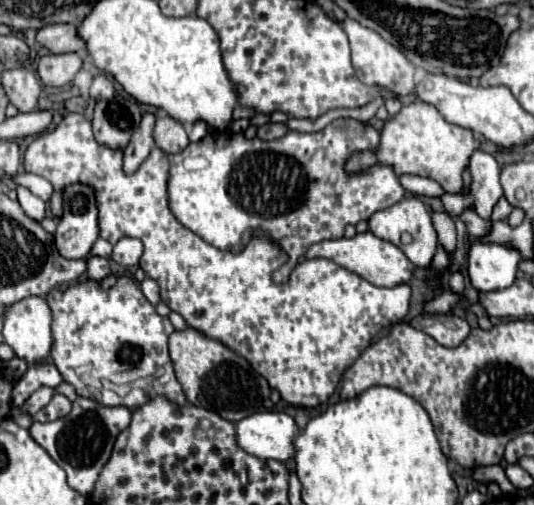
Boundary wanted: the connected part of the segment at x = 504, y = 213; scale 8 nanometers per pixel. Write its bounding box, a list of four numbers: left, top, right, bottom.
[492,197,514,221]

